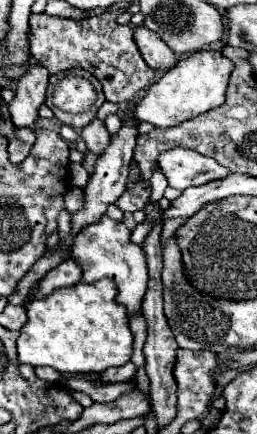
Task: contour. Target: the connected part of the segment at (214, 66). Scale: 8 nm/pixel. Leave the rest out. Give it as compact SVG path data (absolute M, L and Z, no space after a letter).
M196 52L182 58L164 78L154 82L144 98L134 106L134 118L140 122L150 122L154 128L172 128L184 120L196 118L226 100L228 78L232 72L232 62L224 60L220 52Z

